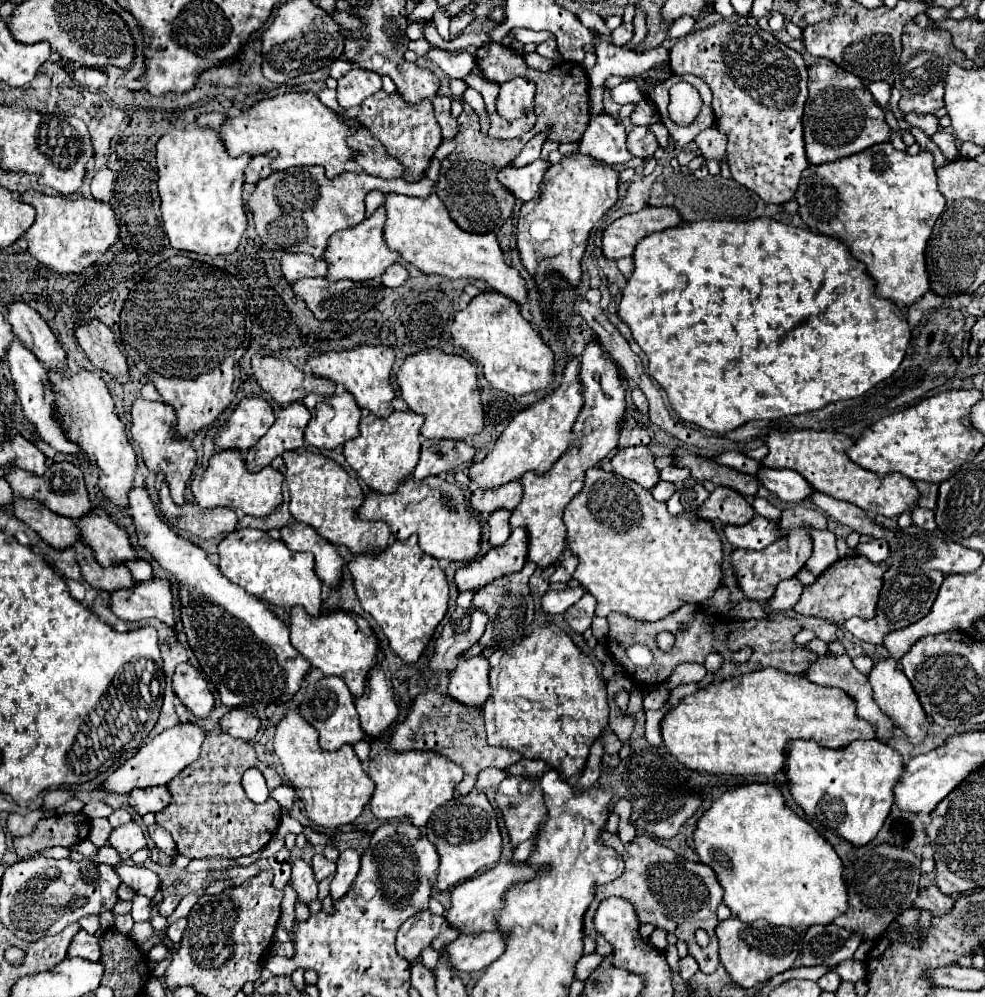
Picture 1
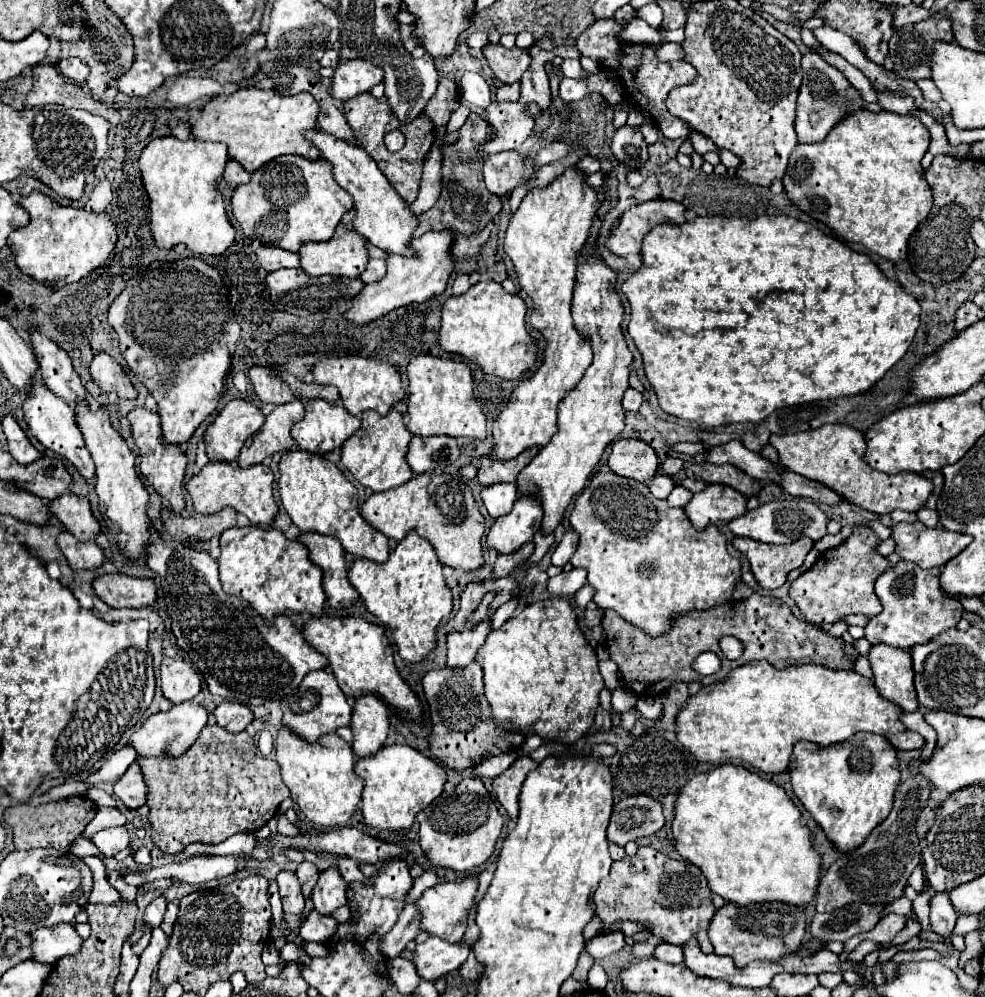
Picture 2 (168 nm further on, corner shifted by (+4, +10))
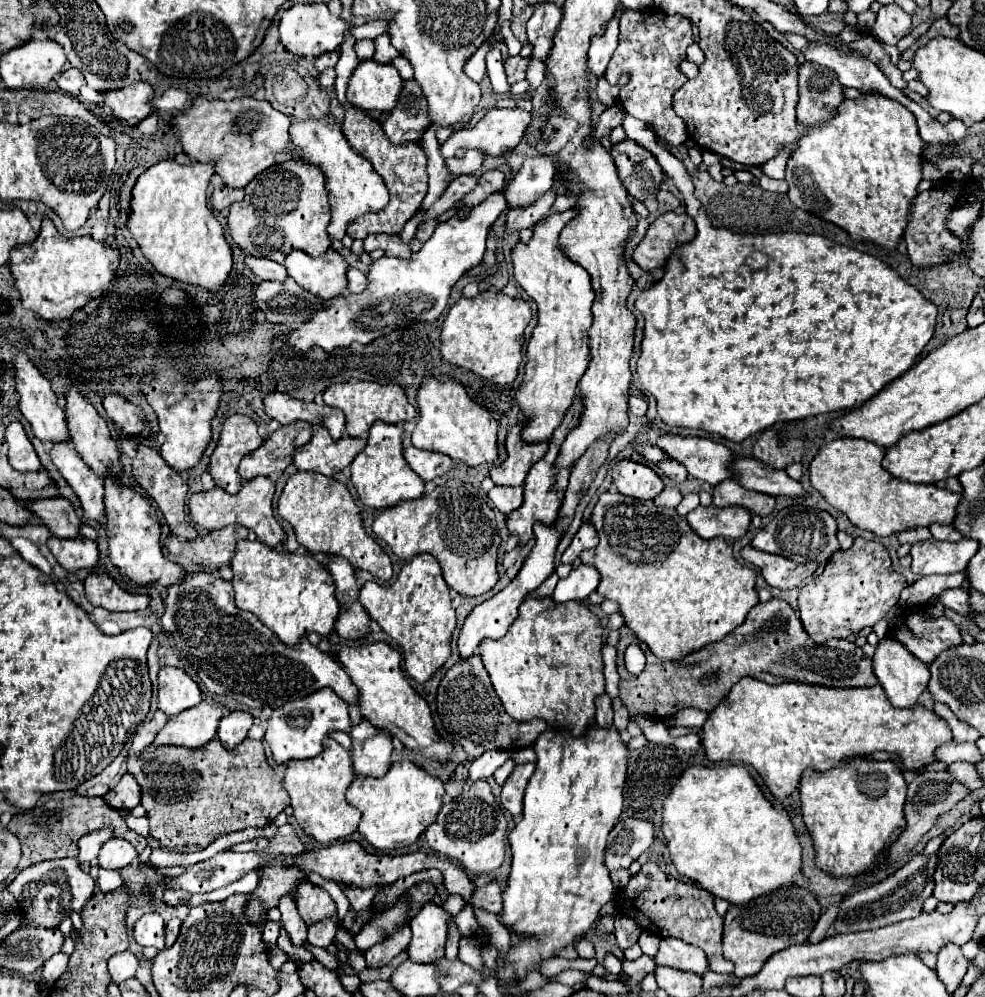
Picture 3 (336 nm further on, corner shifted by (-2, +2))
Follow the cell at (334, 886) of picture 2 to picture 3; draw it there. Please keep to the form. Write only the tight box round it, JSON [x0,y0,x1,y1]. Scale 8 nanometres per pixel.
[308,917,338,947]

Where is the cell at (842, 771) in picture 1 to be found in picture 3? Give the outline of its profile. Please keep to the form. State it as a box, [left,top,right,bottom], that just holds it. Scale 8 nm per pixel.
[798,757,906,877]

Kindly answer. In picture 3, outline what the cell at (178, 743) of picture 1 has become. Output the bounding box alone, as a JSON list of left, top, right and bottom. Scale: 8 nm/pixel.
[154,701,226,749]

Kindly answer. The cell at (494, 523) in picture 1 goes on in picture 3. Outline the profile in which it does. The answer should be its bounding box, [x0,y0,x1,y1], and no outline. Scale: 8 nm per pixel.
[488,487,522,515]

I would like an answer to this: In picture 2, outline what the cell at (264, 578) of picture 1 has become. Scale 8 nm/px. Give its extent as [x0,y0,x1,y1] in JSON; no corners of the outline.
[218,527,326,621]

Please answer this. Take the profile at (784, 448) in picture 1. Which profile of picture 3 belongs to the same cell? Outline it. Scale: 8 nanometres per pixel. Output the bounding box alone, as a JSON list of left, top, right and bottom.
[808,439,960,537]

